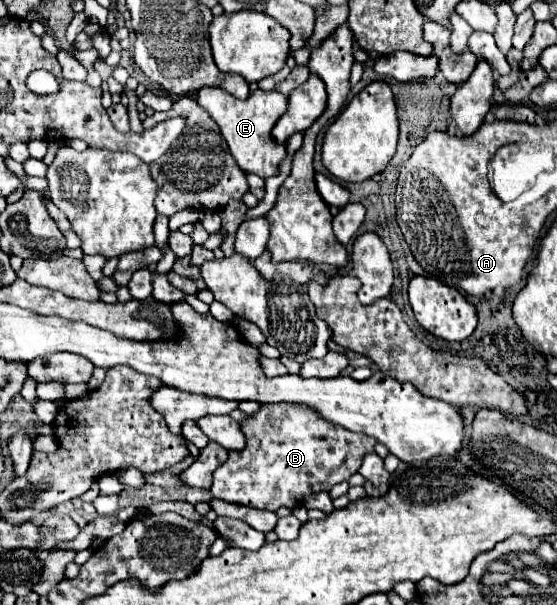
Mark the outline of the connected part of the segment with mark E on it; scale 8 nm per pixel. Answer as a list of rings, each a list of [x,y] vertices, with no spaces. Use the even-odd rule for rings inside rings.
[[[205,86],[203,90],[197,92],[197,102],[209,112],[209,116],[221,128],[221,134],[227,140],[227,146],[243,172],[253,172],[261,178],[269,178],[277,174],[279,162],[285,158],[285,146],[275,144],[271,140],[271,128],[287,112],[289,106],[287,96],[283,96],[277,90],[269,90],[269,92],[255,90],[249,94],[249,98],[239,100],[221,88]]]

